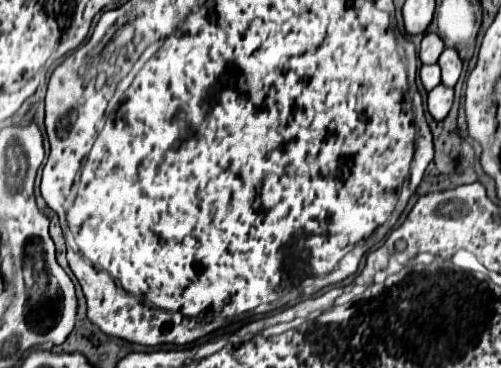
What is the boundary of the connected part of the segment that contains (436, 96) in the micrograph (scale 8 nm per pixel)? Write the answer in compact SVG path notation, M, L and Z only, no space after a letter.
M446 85L434 87L428 93L428 109L430 109L432 117L436 121L442 121L448 115L448 111L452 107L452 101L454 101L454 89L450 89Z

